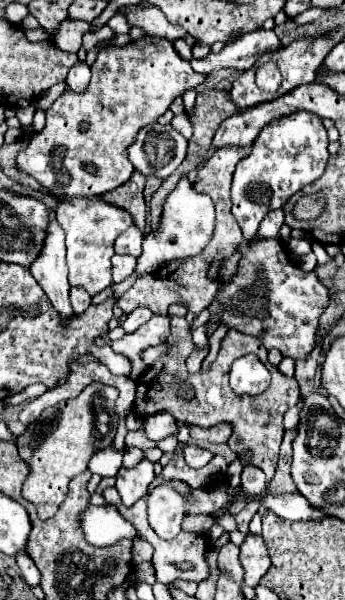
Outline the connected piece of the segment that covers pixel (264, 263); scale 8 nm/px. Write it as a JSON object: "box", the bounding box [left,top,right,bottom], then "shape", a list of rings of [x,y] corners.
{"box":[209,238,329,360],"shape":[[[257,238],[239,250],[243,254],[239,262],[239,270],[233,276],[233,280],[221,284],[213,304],[209,306],[211,314],[221,316],[221,324],[225,324],[227,328],[237,328],[241,332],[261,338],[267,350],[279,348],[283,356],[289,356],[293,360],[303,360],[313,350],[319,316],[329,304],[329,290],[319,282],[315,272],[303,272],[295,262],[287,260],[287,252],[277,238],[269,238],[269,240]]]}

